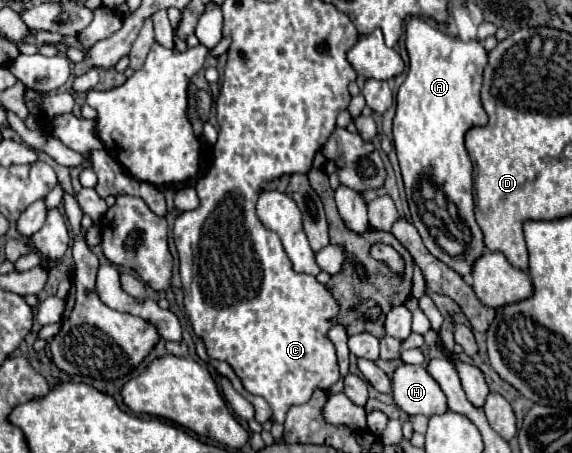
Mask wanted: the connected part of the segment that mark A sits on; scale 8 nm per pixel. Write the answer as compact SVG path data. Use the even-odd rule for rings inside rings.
M412 18L406 24L406 48L410 56L410 68L396 96L394 116L394 148L398 154L406 198L410 206L412 224L418 228L426 248L432 256L458 272L462 278L472 274L474 262L484 254L484 234L474 218L474 194L472 194L472 162L466 152L464 136L474 126L484 126L488 116L480 104L482 70L486 66L486 50L480 42L462 42L450 38L432 28L422 18Z

